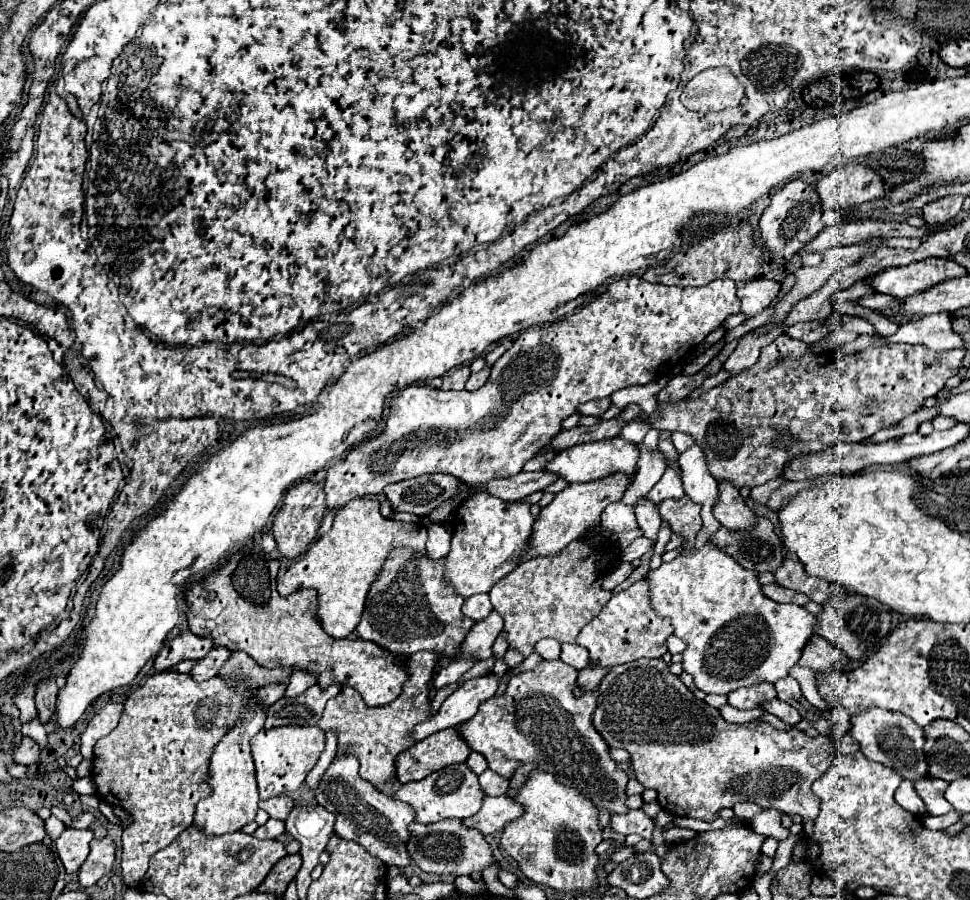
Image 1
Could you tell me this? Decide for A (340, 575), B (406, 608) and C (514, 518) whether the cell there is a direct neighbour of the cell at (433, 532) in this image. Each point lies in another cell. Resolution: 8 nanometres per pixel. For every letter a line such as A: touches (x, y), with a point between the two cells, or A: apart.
A: touches (426, 539)
B: touches (433, 558)
C: touches (450, 545)

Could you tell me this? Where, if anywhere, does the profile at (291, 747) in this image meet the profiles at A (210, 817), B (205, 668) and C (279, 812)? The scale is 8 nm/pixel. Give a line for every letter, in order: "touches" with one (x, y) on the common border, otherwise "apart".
A: touches (254, 763)
B: apart
C: touches (274, 796)

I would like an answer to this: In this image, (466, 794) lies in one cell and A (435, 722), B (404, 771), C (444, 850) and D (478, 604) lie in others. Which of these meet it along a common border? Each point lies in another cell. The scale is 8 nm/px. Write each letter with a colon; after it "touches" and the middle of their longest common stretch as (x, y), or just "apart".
A: apart
B: touches (433, 772)
C: touches (438, 821)
D: apart

